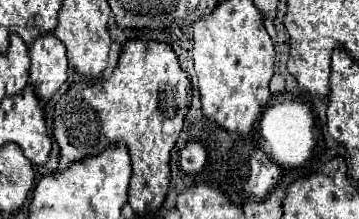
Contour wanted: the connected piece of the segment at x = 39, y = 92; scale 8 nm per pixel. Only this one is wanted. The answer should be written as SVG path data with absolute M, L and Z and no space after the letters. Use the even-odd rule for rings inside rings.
M52 32L36 38L30 44L30 82L34 86L36 96L42 102L48 102L54 92L66 82L68 60L66 46Z

